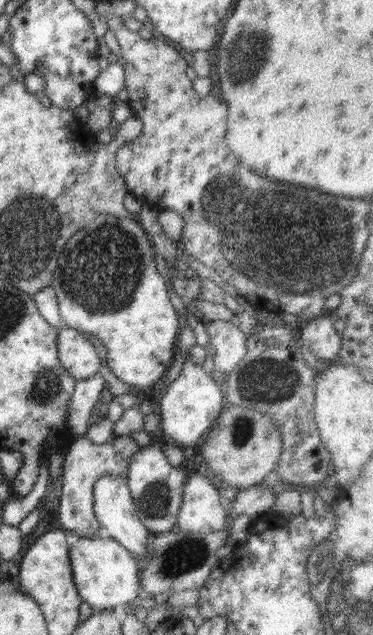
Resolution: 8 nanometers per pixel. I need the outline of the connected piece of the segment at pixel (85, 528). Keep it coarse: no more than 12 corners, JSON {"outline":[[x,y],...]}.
{"outline":[[131,435],[74,438],[62,464],[58,520],[71,536],[103,535],[100,476],[126,477]]}

